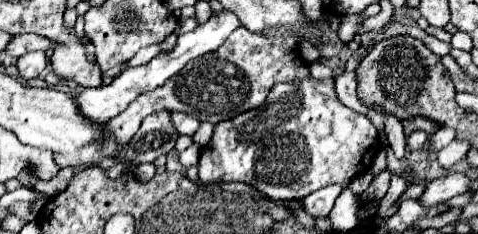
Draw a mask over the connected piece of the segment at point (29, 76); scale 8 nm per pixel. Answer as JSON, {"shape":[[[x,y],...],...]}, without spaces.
{"shape":[[[29,52],[25,56],[19,58],[17,62],[17,68],[19,68],[19,74],[23,80],[33,80],[33,78],[39,78],[41,72],[45,70],[47,66],[47,58],[45,58],[45,52]]]}

